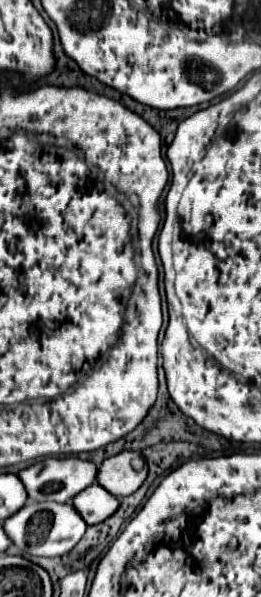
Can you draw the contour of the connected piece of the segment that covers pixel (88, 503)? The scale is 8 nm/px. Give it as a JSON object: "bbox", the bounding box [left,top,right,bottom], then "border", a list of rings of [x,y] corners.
{"bbox":[73,482,121,526],"border":[[[97,482],[85,488],[85,492],[79,492],[77,498],[73,498],[73,506],[89,526],[107,520],[113,512],[117,512],[119,504],[121,502]]]}

